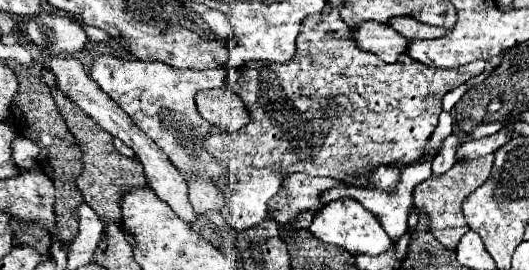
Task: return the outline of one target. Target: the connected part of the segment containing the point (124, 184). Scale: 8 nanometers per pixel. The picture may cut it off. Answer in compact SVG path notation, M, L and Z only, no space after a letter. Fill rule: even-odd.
M57 83L51 85L51 95L53 95L53 99L59 107L59 113L63 115L69 131L75 135L75 139L83 151L83 173L81 173L77 185L79 185L81 193L85 195L85 203L101 219L121 223L121 197L123 197L123 193L131 187L147 187L141 163L137 159L129 159L129 157L117 153L117 149L113 149L111 135L105 133L105 129L101 129L95 121L91 121L89 115L85 115L65 93L61 93Z

